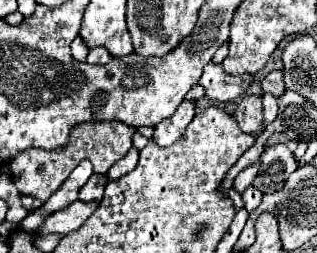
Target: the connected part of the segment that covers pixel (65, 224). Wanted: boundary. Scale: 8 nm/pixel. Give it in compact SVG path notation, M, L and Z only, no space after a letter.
M75 201L75 203L69 205L67 209L49 215L49 217L45 219L45 223L39 227L37 237L45 237L47 233L61 233L61 235L67 235L69 231L79 229L79 227L95 213L97 207L99 207L97 201L91 201L91 203Z

